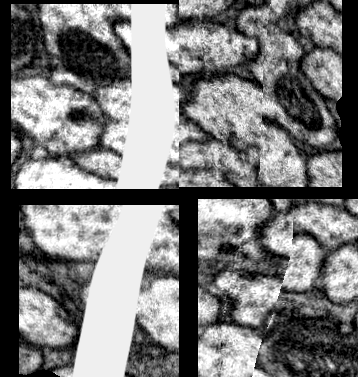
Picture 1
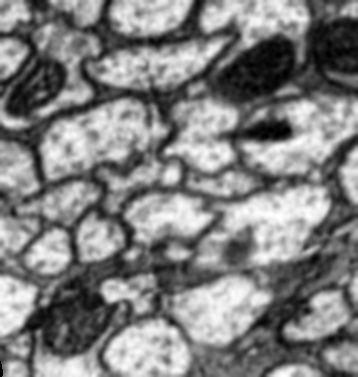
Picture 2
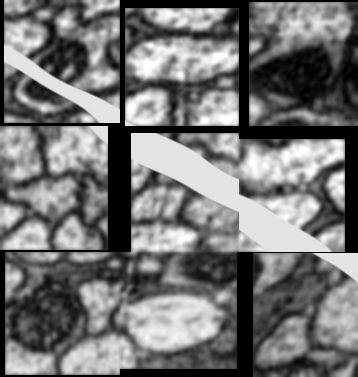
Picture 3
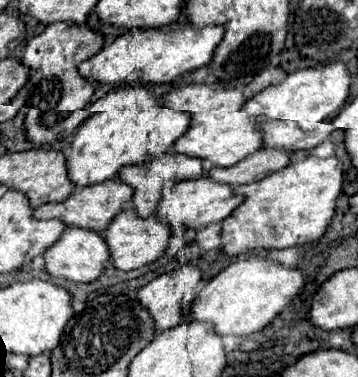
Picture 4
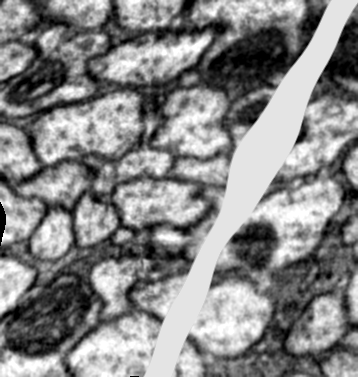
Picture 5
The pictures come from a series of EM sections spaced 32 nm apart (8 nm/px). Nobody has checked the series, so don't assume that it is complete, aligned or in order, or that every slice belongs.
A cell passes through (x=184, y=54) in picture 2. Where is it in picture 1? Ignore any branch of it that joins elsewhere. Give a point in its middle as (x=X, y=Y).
(x=180, y=47)

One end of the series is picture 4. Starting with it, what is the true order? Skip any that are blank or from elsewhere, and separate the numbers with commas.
4, 1, 2, 5, 3

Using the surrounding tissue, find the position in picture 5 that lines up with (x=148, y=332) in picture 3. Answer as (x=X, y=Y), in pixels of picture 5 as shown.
(x=207, y=336)

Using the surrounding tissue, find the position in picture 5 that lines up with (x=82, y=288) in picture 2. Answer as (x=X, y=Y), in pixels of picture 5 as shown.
(x=80, y=272)

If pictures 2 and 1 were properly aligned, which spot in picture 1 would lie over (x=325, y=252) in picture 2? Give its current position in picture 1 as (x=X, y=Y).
(x=32, y=247)

